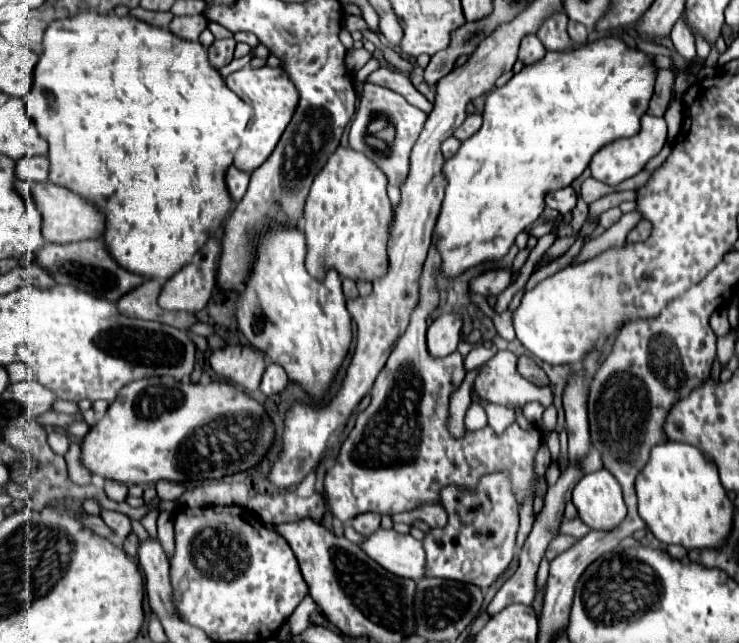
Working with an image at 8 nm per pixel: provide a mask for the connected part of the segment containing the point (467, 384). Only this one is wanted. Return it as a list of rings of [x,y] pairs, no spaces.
[[[477,370],[467,372],[465,380],[461,382],[461,388],[457,392],[451,394],[451,402],[449,402],[449,410],[457,412],[457,416],[465,416],[467,408],[471,406],[471,390],[473,390],[473,380],[477,376]]]

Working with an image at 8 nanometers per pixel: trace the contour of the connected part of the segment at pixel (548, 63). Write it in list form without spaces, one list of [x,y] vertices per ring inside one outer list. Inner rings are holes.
[[[605,36],[605,38],[599,38],[599,40],[591,42],[591,44],[587,44],[587,46],[571,50],[571,52],[547,52],[539,62],[527,64],[505,86],[493,88],[491,92],[487,92],[487,100],[485,100],[485,108],[483,108],[483,126],[471,138],[461,142],[461,148],[457,150],[457,154],[451,156],[443,166],[443,176],[447,180],[447,186],[445,186],[445,198],[443,198],[443,204],[441,204],[441,212],[439,212],[439,216],[435,220],[435,226],[433,226],[433,246],[441,256],[437,276],[453,280],[453,278],[459,278],[463,272],[467,272],[469,268],[473,268],[477,264],[497,262],[497,260],[505,258],[509,248],[515,244],[517,234],[527,230],[541,216],[541,212],[545,210],[545,200],[543,198],[545,198],[547,192],[565,188],[575,178],[579,178],[583,174],[583,170],[587,168],[591,156],[595,152],[599,152],[605,144],[609,144],[613,140],[619,140],[619,138],[625,138],[625,136],[633,136],[633,134],[639,132],[639,118],[647,112],[649,100],[653,96],[655,72],[657,70],[653,66],[651,56],[647,56],[647,54],[643,54],[639,50],[627,48],[619,38]]]

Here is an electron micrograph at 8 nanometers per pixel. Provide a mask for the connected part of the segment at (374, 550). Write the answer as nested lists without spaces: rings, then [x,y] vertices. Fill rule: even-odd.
[[[379,528],[367,536],[359,548],[385,570],[397,576],[413,580],[423,576],[425,552],[421,548],[421,540],[415,540],[411,534],[399,534],[393,528]]]

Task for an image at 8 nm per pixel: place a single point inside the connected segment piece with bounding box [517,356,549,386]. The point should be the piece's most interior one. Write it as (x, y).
(528, 368)

